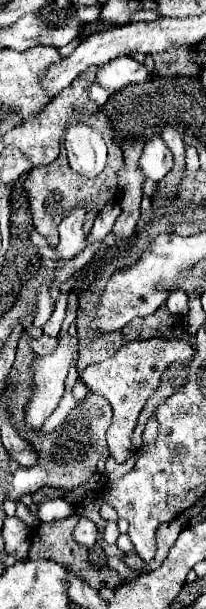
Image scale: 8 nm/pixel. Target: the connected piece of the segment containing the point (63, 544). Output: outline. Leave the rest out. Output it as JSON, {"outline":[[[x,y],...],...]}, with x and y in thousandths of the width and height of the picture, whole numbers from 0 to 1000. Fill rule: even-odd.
{"outline":[[[340,846],[330,852],[252,856],[252,859],[194,859],[146,878],[155,898],[146,898],[136,918],[243,918],[243,921],[272,921],[272,924],[291,924],[311,931],[340,931],[388,951],[408,951],[456,967],[495,967],[495,964],[573,967],[592,961],[592,947],[553,934],[524,934],[524,931],[476,934],[427,921],[427,901],[408,895],[369,892],[350,875],[340,875],[340,856],[369,856],[369,846]]]}

